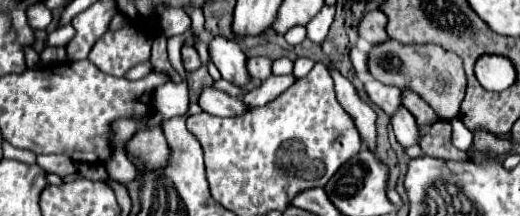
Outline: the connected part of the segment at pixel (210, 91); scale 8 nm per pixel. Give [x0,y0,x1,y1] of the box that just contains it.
[199,85,247,117]

